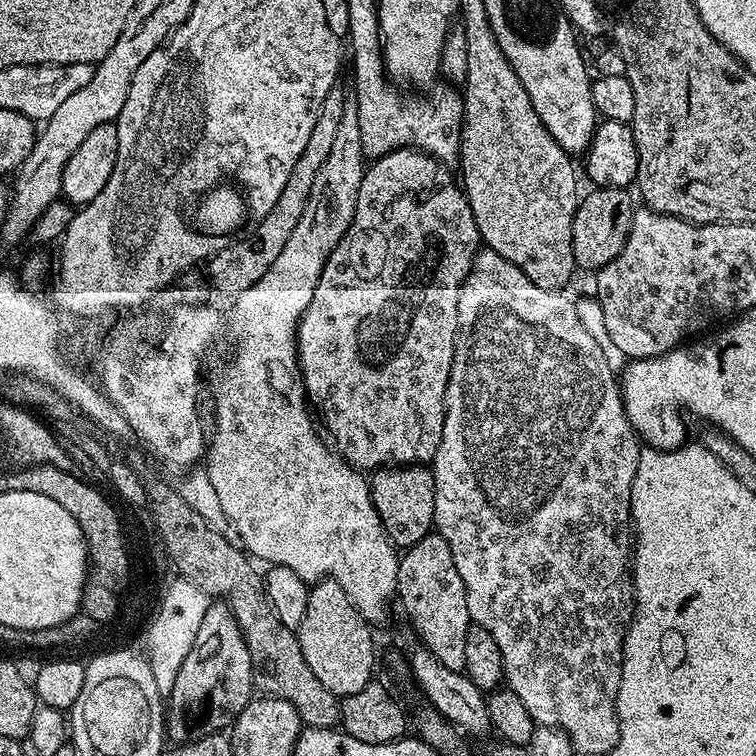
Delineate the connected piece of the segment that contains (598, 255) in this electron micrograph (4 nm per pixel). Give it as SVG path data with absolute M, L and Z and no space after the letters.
M597 187L577 203L574 226L571 227L571 244L577 269L597 272L621 252L632 225L635 203L625 188Z

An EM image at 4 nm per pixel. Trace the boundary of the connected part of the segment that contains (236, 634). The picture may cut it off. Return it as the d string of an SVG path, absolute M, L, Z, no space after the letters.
M224 602L209 603L205 618L194 639L193 648L186 654L178 670L172 693L166 697L166 736L173 745L179 746L202 736L223 733L235 724L238 714L254 699L254 669L250 650L244 641L242 630L234 618L232 609Z

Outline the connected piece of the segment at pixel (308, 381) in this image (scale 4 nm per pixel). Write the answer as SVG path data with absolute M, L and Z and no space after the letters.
M400 148L397 152L379 157L367 165L350 226L330 254L322 270L322 278L318 278L314 298L310 298L310 306L306 306L296 331L296 355L300 358L300 373L304 375L307 399L320 403L320 408L324 411L324 420L328 423L327 435L332 435L336 439L335 447L339 455L357 470L400 466L405 462L424 466L435 460L436 451L442 442L446 386L450 382L450 370L454 354L458 350L460 336L458 294L482 244L480 231L476 229L474 222L474 214L468 205L468 198L464 195L463 187L457 181L456 184L452 181L451 174L452 172L435 157L428 155L424 150L414 148Z

